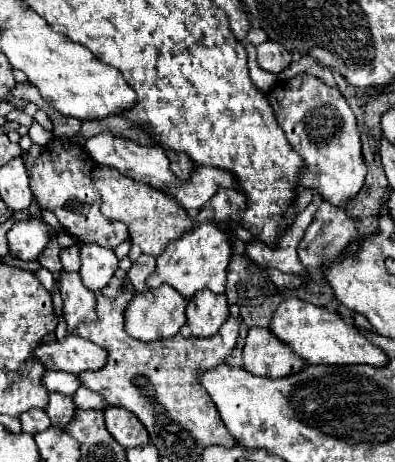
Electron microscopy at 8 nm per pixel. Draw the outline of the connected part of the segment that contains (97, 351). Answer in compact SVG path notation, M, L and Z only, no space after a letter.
M71 333L63 341L37 345L33 353L45 369L59 369L67 373L97 371L97 367L103 367L107 359L103 347Z

